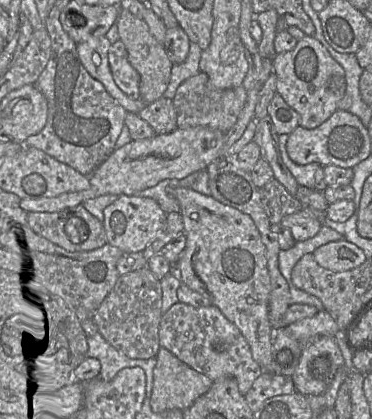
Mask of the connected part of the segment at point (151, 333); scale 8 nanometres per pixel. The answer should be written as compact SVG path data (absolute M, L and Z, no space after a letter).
M146 266L119 276L114 287L93 316L98 332L118 351L131 359L155 358L159 348L159 327L162 318L160 280Z

